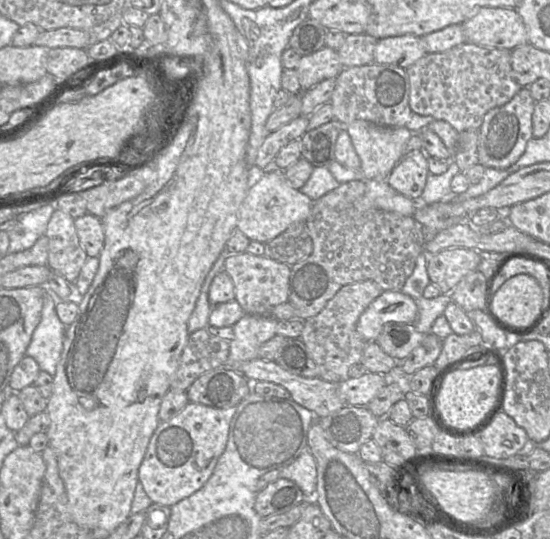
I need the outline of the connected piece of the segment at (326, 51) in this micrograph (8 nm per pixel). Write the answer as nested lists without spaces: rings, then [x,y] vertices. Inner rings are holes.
[[[327,46],[314,53],[301,56],[295,68],[301,92],[312,88],[325,79],[337,77],[343,68],[337,50]]]

